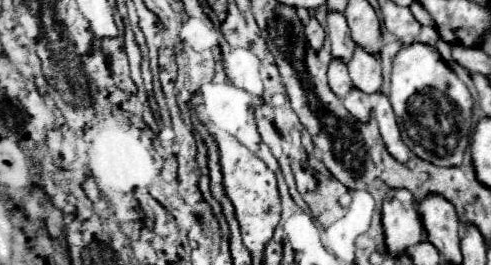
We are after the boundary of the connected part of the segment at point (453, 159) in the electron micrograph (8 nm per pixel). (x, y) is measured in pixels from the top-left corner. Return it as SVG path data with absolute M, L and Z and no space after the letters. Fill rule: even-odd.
M417 41L405 45L395 55L389 101L395 109L401 137L417 157L439 167L451 167L463 161L473 131L473 99L465 83L447 67L435 47Z

